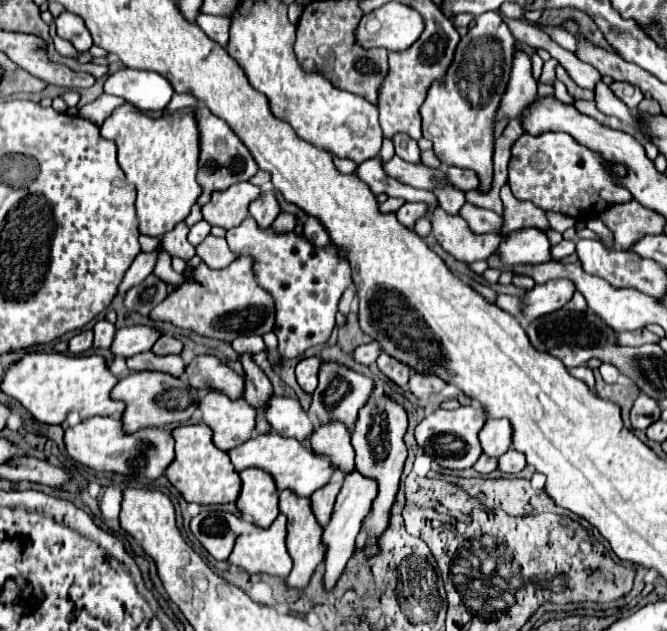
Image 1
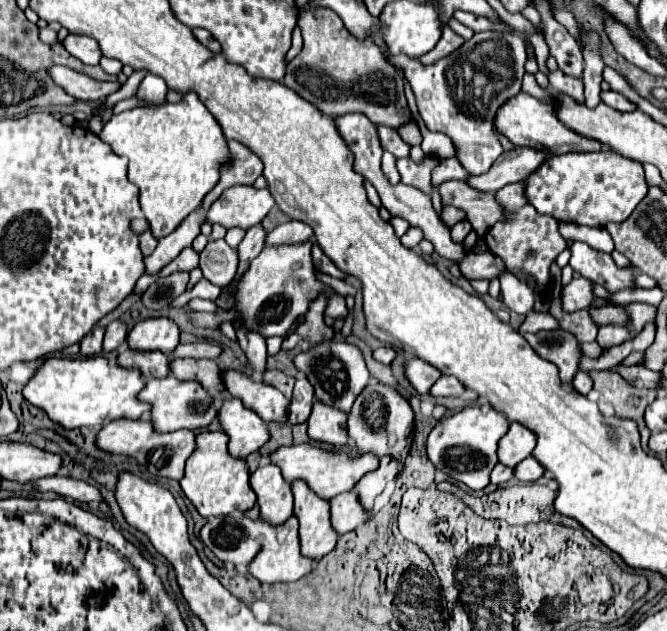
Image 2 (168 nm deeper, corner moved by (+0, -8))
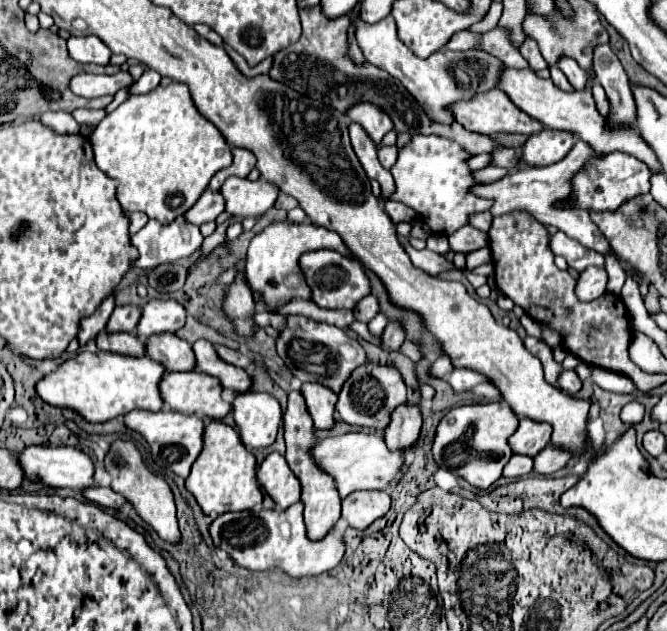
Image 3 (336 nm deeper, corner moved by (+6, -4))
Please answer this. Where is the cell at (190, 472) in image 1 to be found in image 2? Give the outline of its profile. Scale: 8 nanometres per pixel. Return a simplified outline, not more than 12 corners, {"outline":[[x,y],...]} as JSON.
{"outline":[[203,430],[181,488],[197,512],[247,512],[249,466],[225,432]]}

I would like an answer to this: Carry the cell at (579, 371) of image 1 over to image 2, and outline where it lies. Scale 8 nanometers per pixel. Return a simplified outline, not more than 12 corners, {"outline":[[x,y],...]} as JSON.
{"outline":[[577,372],[573,386],[579,394],[589,394],[593,380],[587,372]]}

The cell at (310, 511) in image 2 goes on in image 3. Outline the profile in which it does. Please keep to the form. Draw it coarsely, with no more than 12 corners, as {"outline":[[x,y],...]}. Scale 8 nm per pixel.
{"outline":[[299,390],[283,414],[287,464],[301,482],[305,526],[325,538],[341,512],[333,480],[309,456],[313,422]]}

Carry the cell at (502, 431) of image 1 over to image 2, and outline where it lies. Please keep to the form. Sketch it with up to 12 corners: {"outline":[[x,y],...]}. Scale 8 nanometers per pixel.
{"outline":[[511,422],[499,442],[499,462],[517,466],[531,456],[537,436]]}

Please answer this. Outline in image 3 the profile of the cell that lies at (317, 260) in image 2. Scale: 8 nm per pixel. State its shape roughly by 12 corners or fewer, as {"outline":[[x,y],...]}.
{"outline":[[333,250],[299,258],[313,302],[353,308],[369,294],[363,266]]}

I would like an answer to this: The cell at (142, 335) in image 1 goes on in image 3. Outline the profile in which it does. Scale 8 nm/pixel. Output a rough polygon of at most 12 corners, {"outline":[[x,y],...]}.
{"outline":[[149,300],[137,324],[137,338],[177,332],[185,308],[173,300]]}

